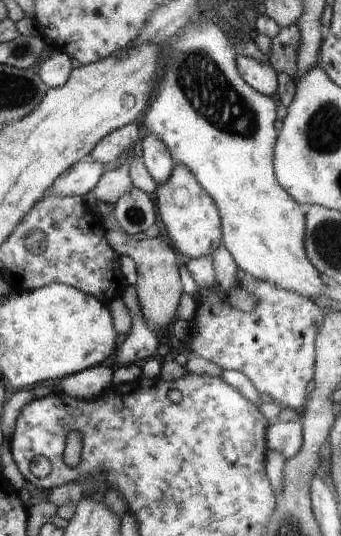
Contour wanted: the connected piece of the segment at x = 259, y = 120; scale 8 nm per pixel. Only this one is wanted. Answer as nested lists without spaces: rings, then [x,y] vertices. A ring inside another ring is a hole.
[[[211,19],[198,26],[194,20],[164,49],[163,70],[156,92],[140,122],[141,139],[147,134],[155,134],[168,147],[174,162],[186,165],[192,171],[219,210],[223,245],[240,270],[252,274],[259,282],[269,282],[314,301],[323,294],[324,281],[306,254],[304,211],[282,188],[273,165],[279,133],[274,127],[276,100],[260,94],[238,74],[236,51],[220,26]]]

